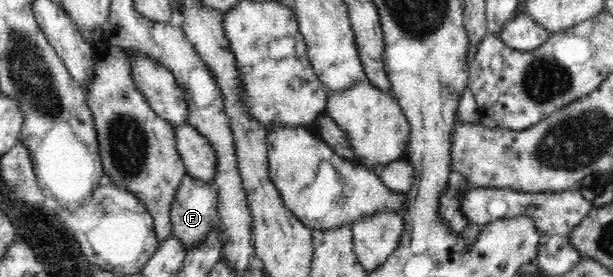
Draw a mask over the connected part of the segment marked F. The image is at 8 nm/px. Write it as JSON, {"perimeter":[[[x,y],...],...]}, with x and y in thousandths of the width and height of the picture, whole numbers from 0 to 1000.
{"perimeter":[[[302,632],[282,729],[279,736],[277,791],[281,809],[281,852],[290,859],[303,903],[312,903],[318,881],[338,859],[347,816],[354,809],[356,686],[347,657],[315,643]]]}

